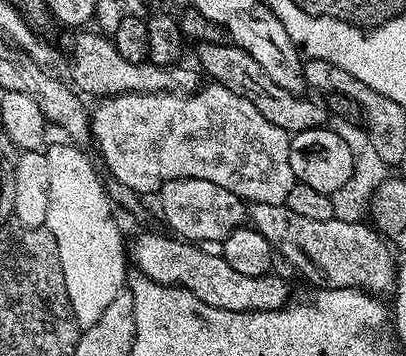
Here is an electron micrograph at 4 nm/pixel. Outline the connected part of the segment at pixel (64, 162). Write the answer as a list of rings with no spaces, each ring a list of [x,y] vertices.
[[[52,141],[44,151],[50,167],[50,204],[47,205],[45,225],[56,240],[73,316],[80,327],[86,328],[98,320],[107,310],[108,303],[123,290],[127,246],[123,244],[106,183],[101,182],[82,147],[62,141]]]

